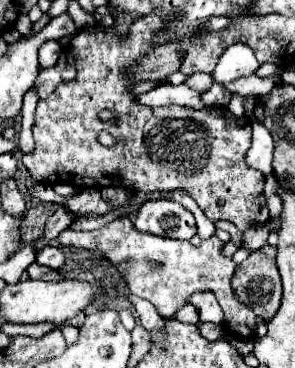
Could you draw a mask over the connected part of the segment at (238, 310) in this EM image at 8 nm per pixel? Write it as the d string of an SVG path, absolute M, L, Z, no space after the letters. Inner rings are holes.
M119 217L119 219L111 221L109 225L95 229L95 231L65 229L63 233L59 233L57 239L65 247L83 247L89 251L101 251L105 255L105 259L115 265L121 265L121 261L133 261L125 271L127 287L137 297L151 301L157 307L161 317L171 317L173 313L177 313L187 303L191 293L213 291L225 313L225 317L223 317L225 335L233 335L233 337L247 335L249 337L257 329L257 315L253 313L253 309L247 309L247 305L243 305L231 289L231 277L237 269L237 263L231 257L223 255L223 241L215 235L201 241L199 247L193 247L191 241L175 241L175 239L167 239L167 237L139 233L133 227L133 223L129 221L129 217ZM149 261L157 261L159 267L151 269Z

